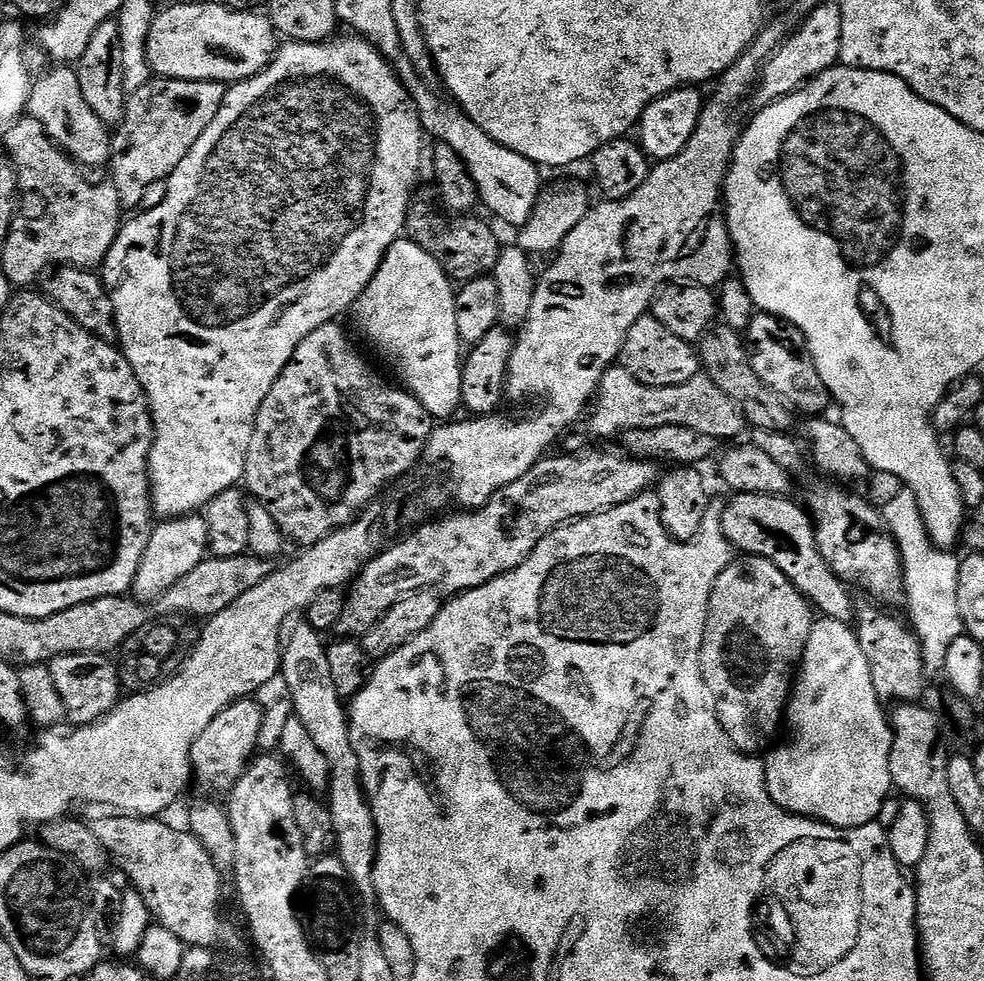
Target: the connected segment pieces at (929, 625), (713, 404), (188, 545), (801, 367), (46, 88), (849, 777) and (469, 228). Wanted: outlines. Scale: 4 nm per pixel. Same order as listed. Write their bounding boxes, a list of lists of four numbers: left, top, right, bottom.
[[882,490,964,673],[588,366,746,442],[130,515,209,606],[746,311,830,418],[28,66,113,169],[764,618,894,828],[407,199,502,282]]

